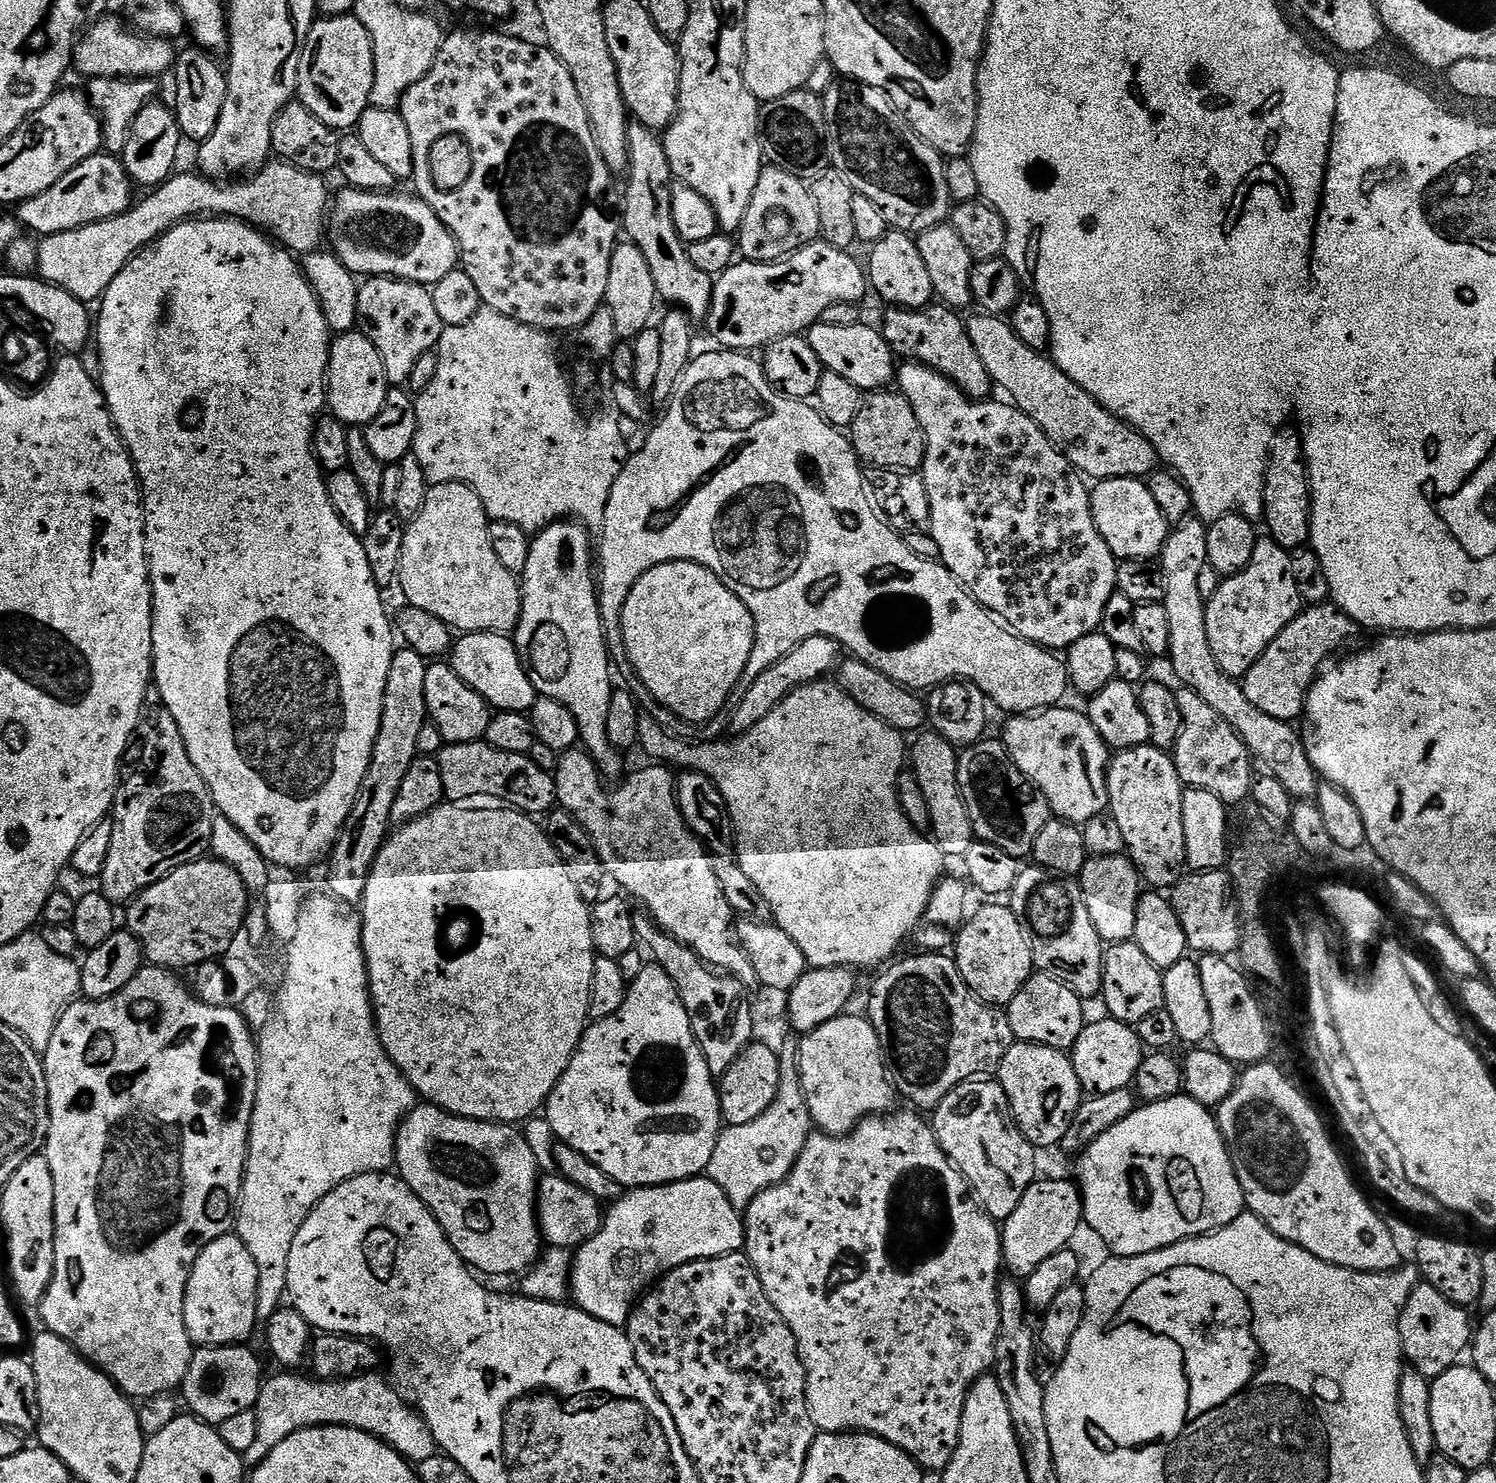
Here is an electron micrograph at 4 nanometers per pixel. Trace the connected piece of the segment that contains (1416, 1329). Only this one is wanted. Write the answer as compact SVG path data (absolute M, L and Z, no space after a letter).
M1427 1282L1417 1284L1400 1310L1400 1345L1405 1361L1429 1378L1457 1367L1474 1339L1474 1320L1472 1324L1468 1312L1467 1307L1450 1302Z

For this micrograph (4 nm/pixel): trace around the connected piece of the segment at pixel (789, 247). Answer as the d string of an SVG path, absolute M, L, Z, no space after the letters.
M765 167L758 178L758 186L754 186L754 198L750 198L750 210L746 210L746 218L738 233L739 255L745 261L754 264L771 264L791 256L799 248L813 243L819 236L818 206L814 206L811 187L794 174L782 171L781 168Z

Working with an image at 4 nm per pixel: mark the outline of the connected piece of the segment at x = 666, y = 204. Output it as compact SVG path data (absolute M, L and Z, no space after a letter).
M629 123L628 155L630 171L626 176L628 189L624 192L623 231L626 236L628 232L627 239L642 250L642 258L646 258L646 266L650 266L650 274L654 277L657 297L663 303L665 300L668 306L688 313L693 321L703 321L710 310L714 280L690 262L684 240L674 228L674 213L670 206L674 177L663 139L651 128Z

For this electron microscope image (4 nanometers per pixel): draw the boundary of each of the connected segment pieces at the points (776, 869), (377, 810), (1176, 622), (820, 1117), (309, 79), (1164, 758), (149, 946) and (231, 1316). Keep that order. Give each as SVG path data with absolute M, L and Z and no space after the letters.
M828 682L803 684L802 687L794 689L778 707L766 714L766 718L762 718L762 722L758 722L758 726L754 726L754 730L744 736L735 737L731 741L733 744L704 742L699 746L689 747L687 751L692 760L700 764L700 770L708 768L705 774L716 783L722 798L726 798L728 815L731 816L736 831L734 859L742 866L742 874L746 874L746 878L750 878L750 882L758 886L762 898L770 902L774 923L786 930L790 938L794 938L794 943L798 945L798 950L802 950L809 965L813 968L879 969L897 955L895 952L903 946L904 939L907 936L909 939L915 933L928 908L932 892L942 879L940 871L946 864L946 858L940 853L936 841L916 829L900 809L898 785L906 768L905 737L874 714L862 710L862 706L858 706L858 702L850 699L835 683L824 683Z
M404 646L401 649L401 652L399 649L392 653L390 674L386 678L384 691L382 722L370 766L366 770L366 778L335 844L332 845L332 851L326 857L327 891L345 906L359 905L364 898L370 870L390 835L388 824L393 823L394 798L398 798L398 789L402 786L402 778L406 778L406 770L410 770L410 762L417 758L418 734L428 720L426 670L429 661L413 648Z
M1189 518L1179 525L1164 543L1162 567L1166 573L1166 598L1163 605L1166 614L1170 614L1170 646L1167 659L1172 660L1172 668L1176 671L1177 678L1181 680L1179 683L1185 688L1194 690L1194 694L1198 694L1198 698L1210 702L1210 706L1214 706L1216 713L1222 714L1222 718L1226 718L1226 722L1230 722L1230 726L1234 726L1234 730L1242 738L1242 742L1248 747L1248 751L1252 753L1255 761L1259 765L1264 764L1269 775L1282 783L1295 801L1309 801L1319 791L1320 778L1316 774L1316 768L1309 760L1308 747L1304 744L1303 735L1297 729L1295 732L1289 721L1272 718L1270 714L1264 714L1262 710L1258 710L1246 698L1241 681L1227 676L1218 666L1218 662L1214 658L1214 650L1210 650L1210 638L1206 638L1206 601L1198 592L1198 574L1208 562L1207 537L1208 529L1204 521L1199 518Z
M845 1014L837 1020L818 1026L800 1041L800 1078L806 1102L809 1104L813 1125L828 1136L846 1136L852 1133L867 1116L879 1116L893 1107L894 1085L884 1063L884 1051L878 1042L874 1026L863 1015Z
M354 14L347 16L324 16L317 19L312 25L310 34L304 43L302 62L298 66L298 89L299 103L307 108L326 126L337 130L352 130L359 125L362 114L369 108L372 102L374 90L374 78L376 77L376 59L372 49L372 39L362 26L362 22Z
M1147 743L1141 748L1117 751L1111 757L1108 769L1110 815L1118 818L1126 855L1140 873L1141 881L1156 890L1175 888L1186 872L1186 826L1182 826L1185 791L1175 759L1163 748L1153 748Z
M201 858L193 864L175 868L169 876L156 884L151 884L145 892L131 901L126 908L126 928L136 935L138 942L143 946L149 965L169 970L192 970L197 964L223 957L231 949L228 947L235 942L239 932L241 935L246 924L246 917L250 911L248 896L250 892L244 887L244 879L229 864L215 858Z
M229 1234L218 1238L214 1242L210 1242L210 1246L206 1246L202 1250L202 1254L198 1254L198 1262L194 1262L192 1273L188 1279L186 1286L186 1294L184 1295L184 1321L186 1322L186 1334L192 1340L193 1345L207 1346L210 1348L223 1348L225 1346L240 1346L252 1336L256 1324L258 1328L258 1317L256 1315L256 1303L258 1302L258 1266L254 1266L254 1258L250 1258L250 1250L246 1250L246 1246L235 1234Z

